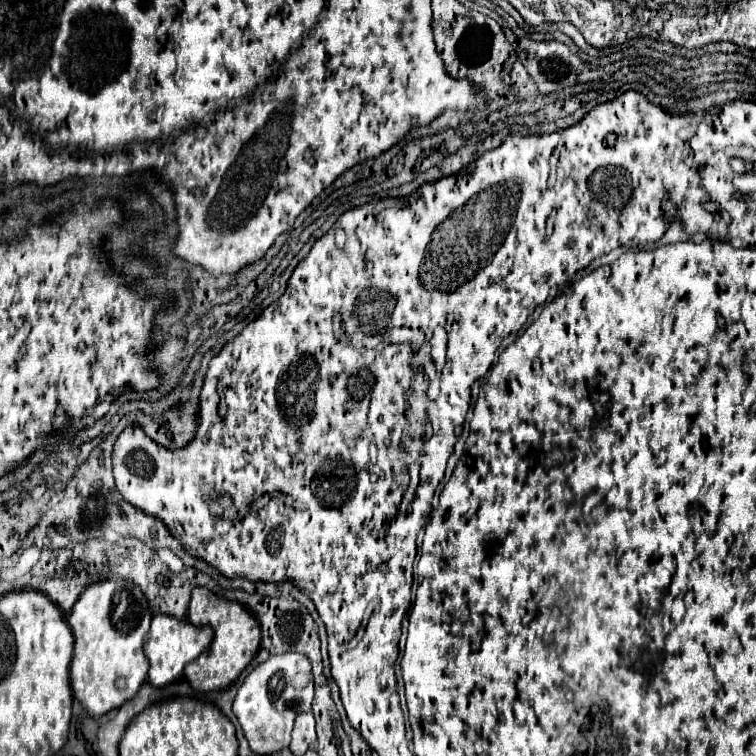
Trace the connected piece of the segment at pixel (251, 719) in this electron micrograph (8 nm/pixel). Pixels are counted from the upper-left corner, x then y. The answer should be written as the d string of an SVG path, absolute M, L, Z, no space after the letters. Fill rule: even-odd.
M284 652L270 656L266 662L258 664L238 688L234 698L234 714L244 730L250 748L256 754L274 754L290 744L290 732L294 718L310 710L314 696L314 680L310 670L310 660L298 652Z

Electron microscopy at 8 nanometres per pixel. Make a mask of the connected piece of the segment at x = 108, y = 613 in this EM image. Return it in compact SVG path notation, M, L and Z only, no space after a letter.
M124 578L102 580L88 586L74 610L68 624L74 632L74 656L70 664L70 684L74 698L92 718L122 706L146 682L148 660L142 652L142 640L150 630L152 612L142 590Z

